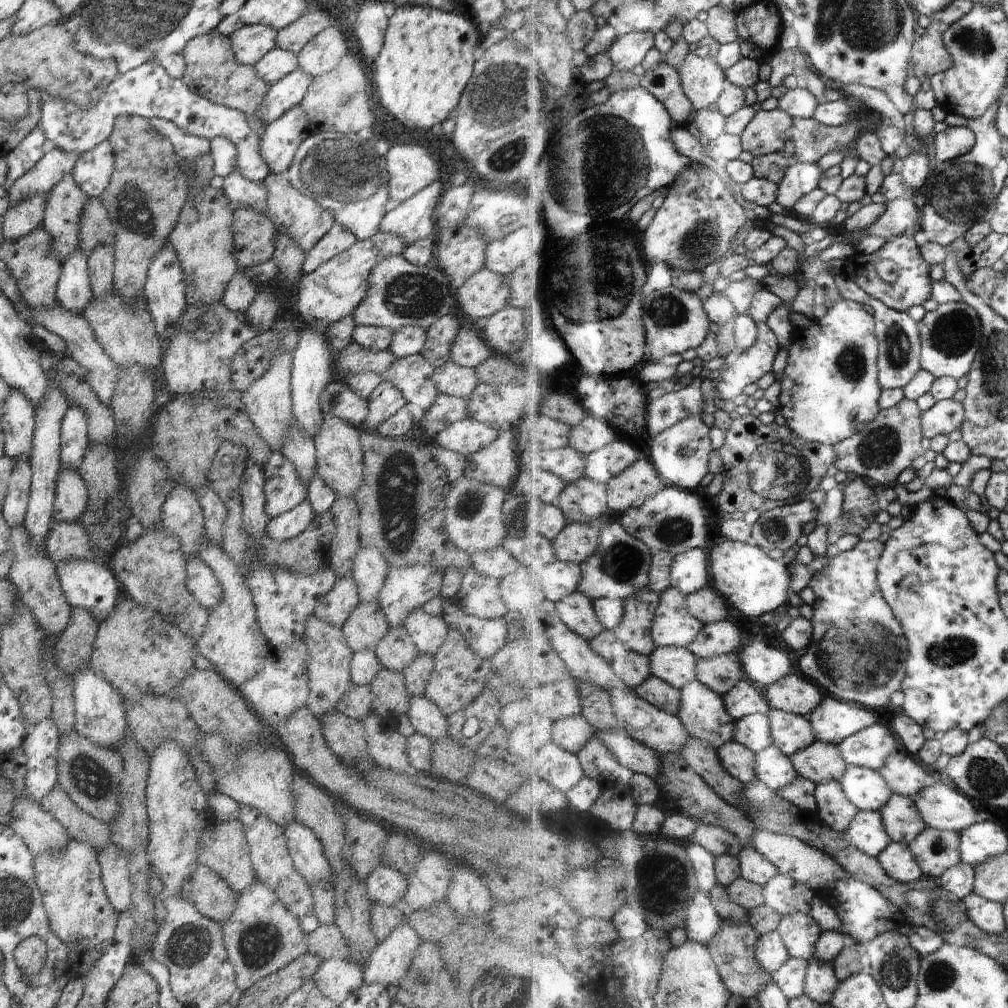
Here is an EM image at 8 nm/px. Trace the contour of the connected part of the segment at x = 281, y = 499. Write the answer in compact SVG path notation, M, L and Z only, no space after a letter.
M272 452L263 469L265 511L269 519L297 507L305 498L305 484L282 453Z

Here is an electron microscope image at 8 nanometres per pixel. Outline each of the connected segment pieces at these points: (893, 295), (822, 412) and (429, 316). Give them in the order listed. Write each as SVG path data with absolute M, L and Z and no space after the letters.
M902 235L894 241L887 242L871 255L854 253L847 260L846 274L854 278L870 296L885 302L890 308L908 312L918 304L926 304L933 298L934 278L929 260L922 256L921 245L912 235Z
M852 300L836 304L818 324L820 326L814 326L810 334L796 338L796 344L790 350L790 366L784 376L782 414L804 440L838 444L858 434L862 424L874 422L881 414L881 396L885 391L878 376L881 341L877 335L876 317L866 310L866 306Z
M401 254L390 255L373 266L366 294L352 316L355 326L384 327L393 332L407 326L429 329L444 315L453 314L456 301L457 289L451 286L449 276L439 268L417 267Z

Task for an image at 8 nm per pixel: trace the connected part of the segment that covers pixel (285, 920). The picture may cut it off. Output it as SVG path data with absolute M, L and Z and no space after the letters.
M259 880L237 897L236 908L222 928L238 992L250 989L261 978L278 972L300 955L308 953L307 934L300 927L299 919Z

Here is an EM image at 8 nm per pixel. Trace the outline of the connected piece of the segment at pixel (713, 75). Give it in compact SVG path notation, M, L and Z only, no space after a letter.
M692 52L688 56L688 62L679 68L684 80L686 94L694 102L694 106L710 108L718 102L718 98L724 92L726 86L726 74L718 66L718 62L712 56L700 56Z

